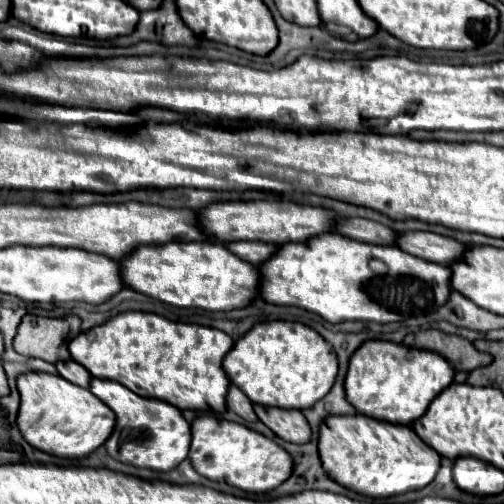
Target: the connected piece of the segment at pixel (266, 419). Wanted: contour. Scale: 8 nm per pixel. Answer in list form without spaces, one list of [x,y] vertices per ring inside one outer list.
[[[254,404],[254,412],[276,436],[280,436],[286,442],[306,444],[312,436],[310,424],[300,410],[284,410],[284,408]]]

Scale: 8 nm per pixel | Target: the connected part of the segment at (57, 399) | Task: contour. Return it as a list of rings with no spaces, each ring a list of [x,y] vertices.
[[[46,372],[20,374],[16,384],[20,392],[18,428],[24,440],[28,440],[28,444],[36,446],[38,450],[62,458],[84,458],[102,446],[112,434],[112,410],[106,404],[100,404],[100,400],[96,400],[90,390],[72,384],[62,376]]]

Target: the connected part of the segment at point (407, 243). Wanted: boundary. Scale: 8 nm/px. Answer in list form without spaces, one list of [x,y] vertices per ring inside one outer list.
[[[398,232],[394,244],[412,256],[444,266],[458,260],[466,250],[464,244],[434,232]]]

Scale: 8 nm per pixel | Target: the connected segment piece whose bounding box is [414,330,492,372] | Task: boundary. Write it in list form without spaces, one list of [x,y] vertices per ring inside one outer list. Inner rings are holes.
[[[424,330],[414,336],[414,346],[422,350],[432,350],[442,354],[454,370],[470,372],[474,368],[486,366],[492,362],[492,356],[486,352],[478,352],[472,342],[462,336],[446,334],[440,330]]]

